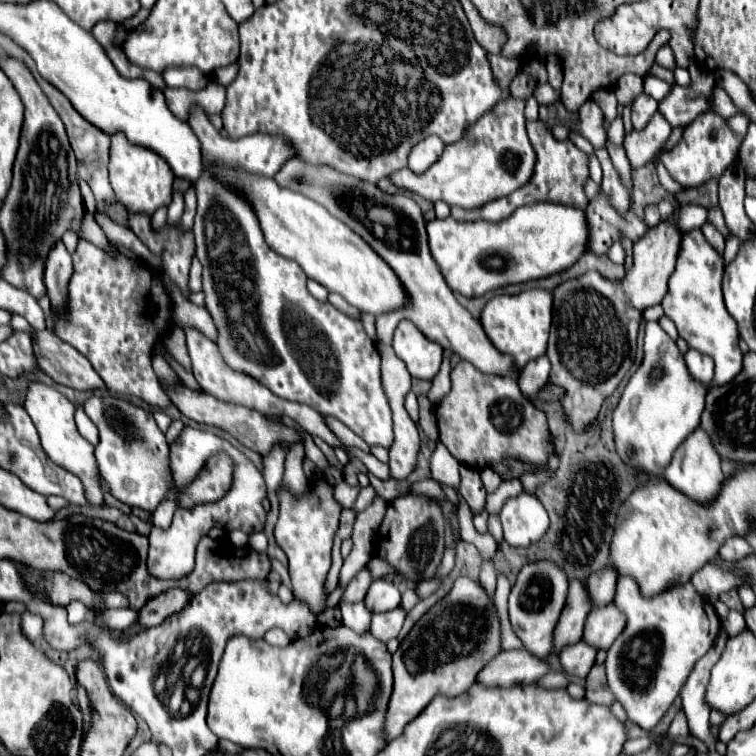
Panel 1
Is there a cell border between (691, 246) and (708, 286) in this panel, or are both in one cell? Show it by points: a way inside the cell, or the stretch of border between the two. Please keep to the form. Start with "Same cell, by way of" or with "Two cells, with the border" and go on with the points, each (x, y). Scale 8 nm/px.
Same cell, by way of (699, 266)

